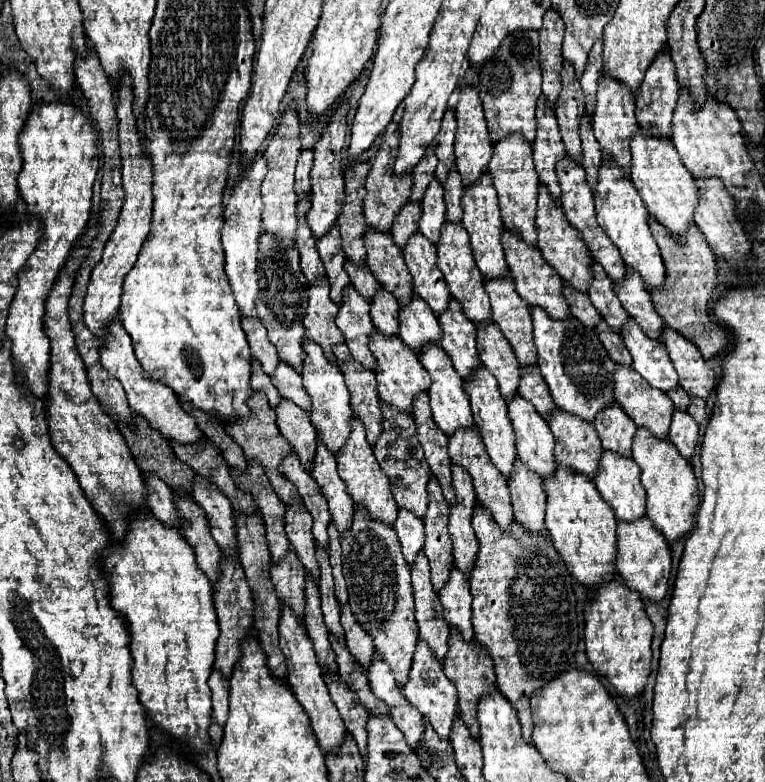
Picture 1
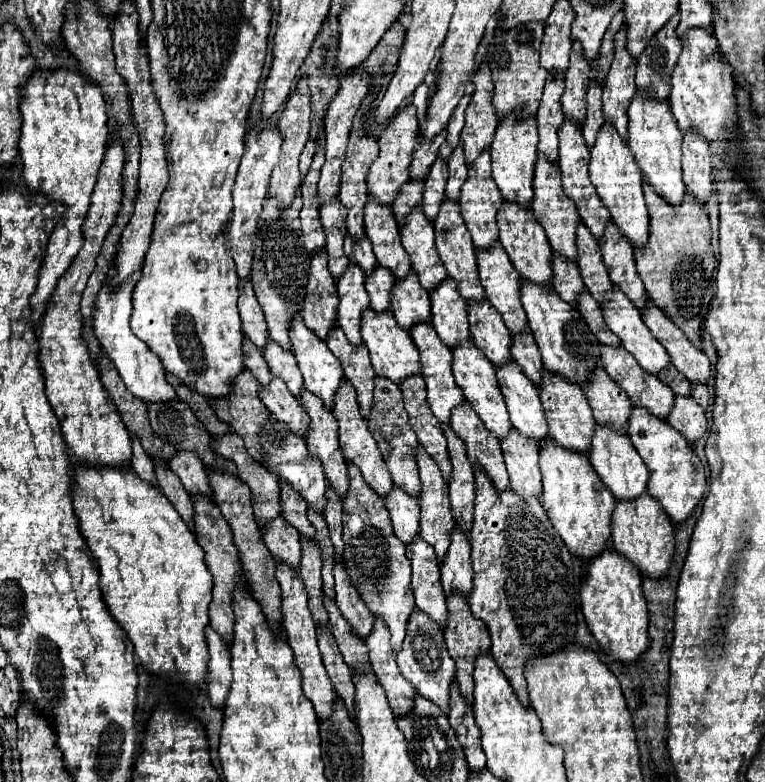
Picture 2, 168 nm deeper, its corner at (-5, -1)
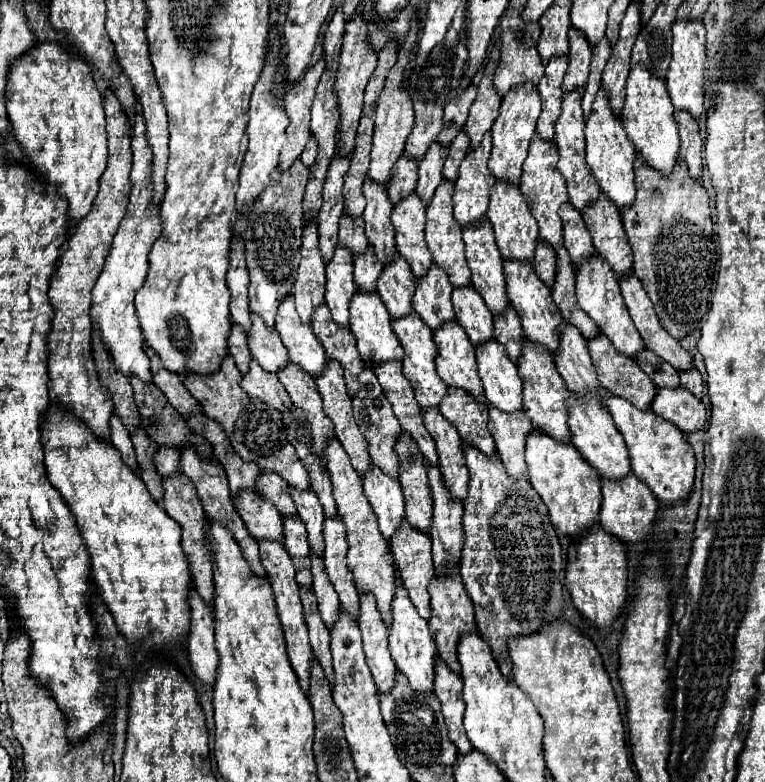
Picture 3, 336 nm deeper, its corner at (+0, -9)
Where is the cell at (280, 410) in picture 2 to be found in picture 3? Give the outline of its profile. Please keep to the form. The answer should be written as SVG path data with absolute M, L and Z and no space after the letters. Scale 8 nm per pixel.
M256 361L250 363L248 375L242 379L242 389L248 393L248 397L256 397L262 403L266 403L278 411L292 407L292 401L290 401L288 393L284 391L284 387L280 385L278 377L260 369L260 365Z

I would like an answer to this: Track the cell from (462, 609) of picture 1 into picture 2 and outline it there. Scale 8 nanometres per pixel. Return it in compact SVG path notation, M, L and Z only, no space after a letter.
M457 525L453 527L451 545L441 563L441 583L443 583L445 595L461 593L469 597L471 587L473 587L471 543L469 543L469 537Z

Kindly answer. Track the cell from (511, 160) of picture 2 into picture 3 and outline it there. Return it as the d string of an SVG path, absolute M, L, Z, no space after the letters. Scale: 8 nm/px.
M516 89L516 93L510 93L508 97L504 97L500 115L492 125L492 155L488 159L488 169L496 181L506 181L512 185L520 183L522 163L526 159L530 139L536 131L538 117L540 117L540 95L538 93L528 93L528 89Z

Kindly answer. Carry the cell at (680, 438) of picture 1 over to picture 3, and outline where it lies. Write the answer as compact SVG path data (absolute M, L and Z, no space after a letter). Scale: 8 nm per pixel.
M658 389L656 399L652 401L652 411L666 421L670 421L674 427L678 427L682 433L690 435L706 427L708 415L700 399L692 397L686 389Z

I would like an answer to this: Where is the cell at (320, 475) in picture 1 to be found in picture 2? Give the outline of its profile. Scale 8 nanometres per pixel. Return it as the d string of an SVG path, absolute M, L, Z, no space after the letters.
M305 387L299 395L301 407L311 417L309 433L307 433L307 447L311 455L319 457L325 469L327 481L333 485L333 489L339 493L339 497L345 497L349 489L347 479L347 463L343 459L339 437L337 437L337 419L331 409L325 409L325 403L319 397L313 397Z

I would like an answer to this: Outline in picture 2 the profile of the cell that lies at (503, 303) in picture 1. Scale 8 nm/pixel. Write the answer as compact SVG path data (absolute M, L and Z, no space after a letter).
M499 241L495 245L491 245L489 249L477 249L475 251L477 255L477 265L479 265L479 279L481 279L481 285L485 289L485 295L487 299L493 303L493 307L501 313L507 329L517 335L521 331L527 329L527 315L523 311L523 305L521 305L521 297L519 297L519 285L521 285L521 277L517 273L517 269L513 267L513 263L509 261L505 249L499 245Z

